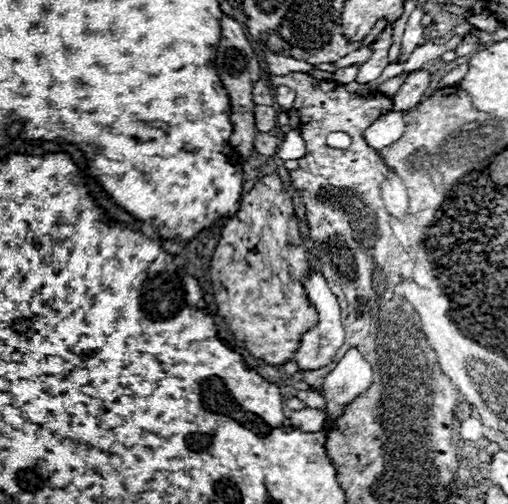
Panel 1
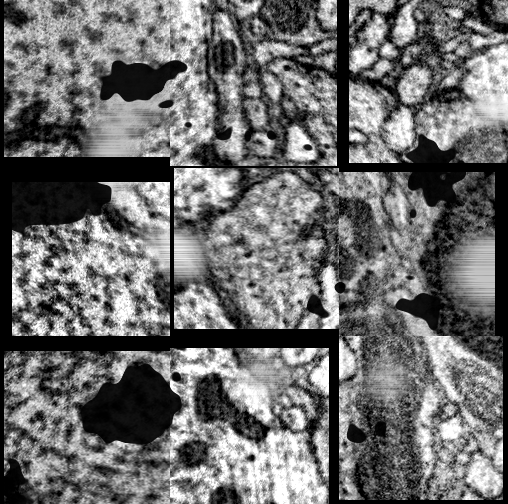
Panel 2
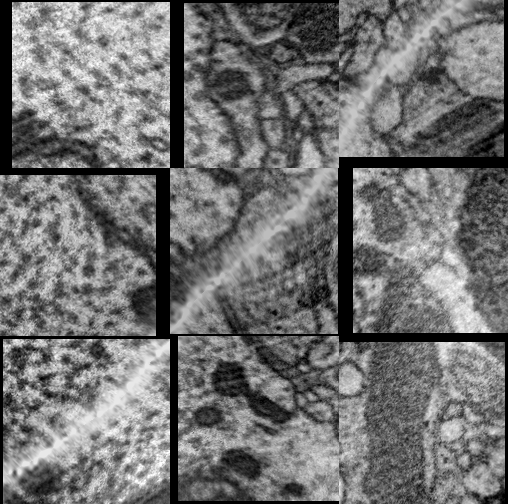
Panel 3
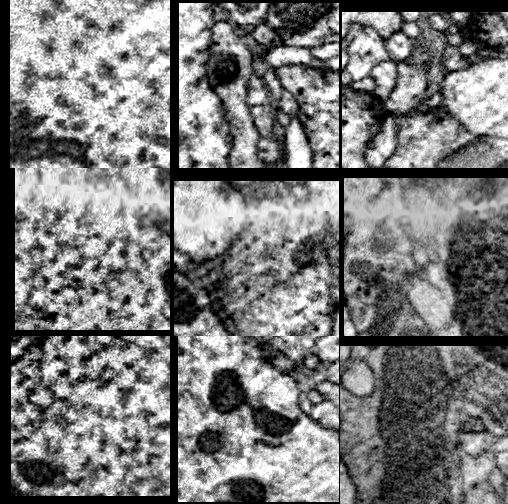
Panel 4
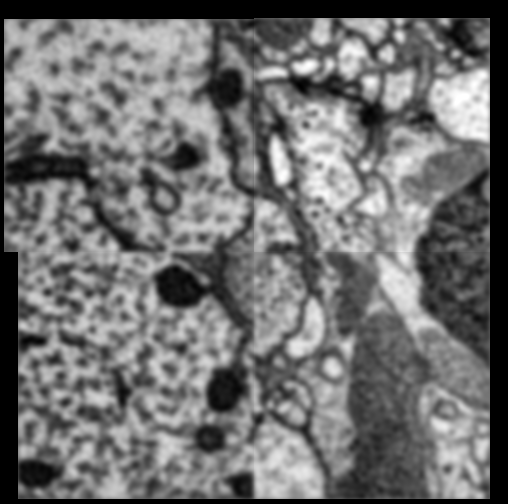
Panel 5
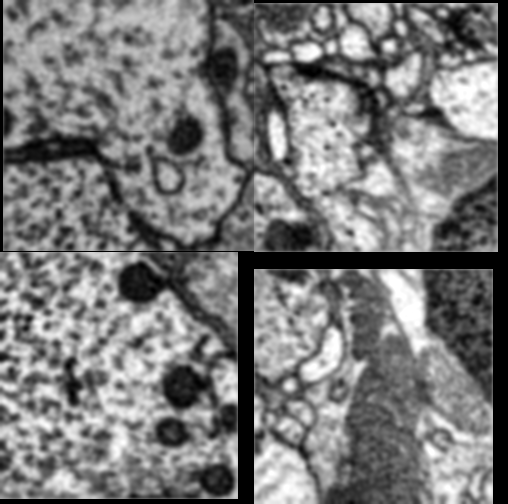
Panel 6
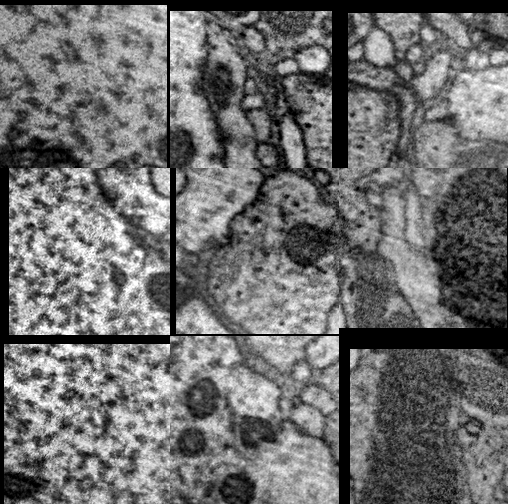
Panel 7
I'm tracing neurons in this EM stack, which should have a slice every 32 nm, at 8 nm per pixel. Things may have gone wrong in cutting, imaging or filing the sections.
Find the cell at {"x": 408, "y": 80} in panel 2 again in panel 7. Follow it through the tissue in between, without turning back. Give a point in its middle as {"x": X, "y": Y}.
{"x": 425, "y": 87}

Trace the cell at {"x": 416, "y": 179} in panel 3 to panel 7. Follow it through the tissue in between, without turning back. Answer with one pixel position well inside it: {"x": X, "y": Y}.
{"x": 392, "y": 170}

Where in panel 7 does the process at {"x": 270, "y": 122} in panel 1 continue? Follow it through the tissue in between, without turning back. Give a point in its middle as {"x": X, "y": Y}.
{"x": 261, "y": 120}

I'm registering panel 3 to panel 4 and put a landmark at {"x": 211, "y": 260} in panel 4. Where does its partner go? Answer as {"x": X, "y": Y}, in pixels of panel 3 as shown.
{"x": 203, "y": 257}

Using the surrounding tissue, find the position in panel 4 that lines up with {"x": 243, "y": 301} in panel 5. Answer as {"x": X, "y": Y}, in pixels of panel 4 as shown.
{"x": 239, "y": 319}

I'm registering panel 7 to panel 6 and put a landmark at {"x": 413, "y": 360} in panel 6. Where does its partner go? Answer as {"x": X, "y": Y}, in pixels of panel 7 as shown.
{"x": 440, "y": 356}

